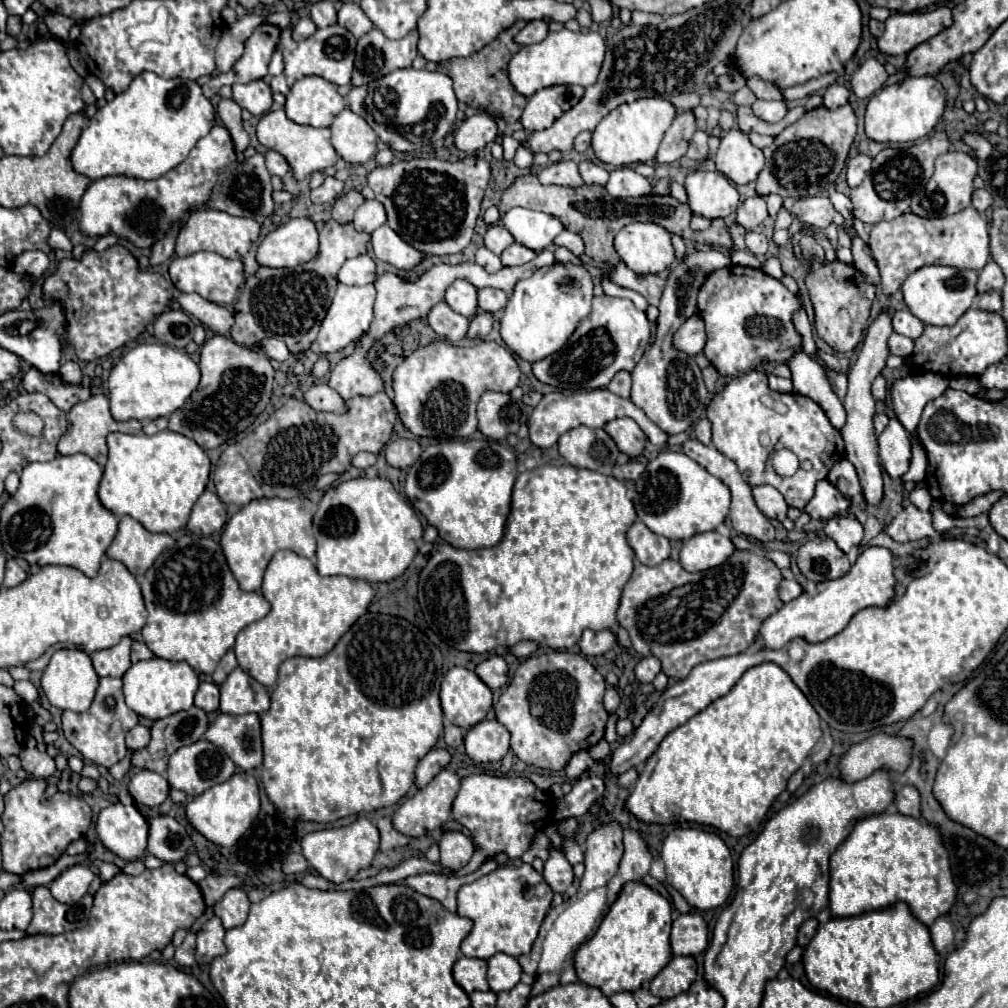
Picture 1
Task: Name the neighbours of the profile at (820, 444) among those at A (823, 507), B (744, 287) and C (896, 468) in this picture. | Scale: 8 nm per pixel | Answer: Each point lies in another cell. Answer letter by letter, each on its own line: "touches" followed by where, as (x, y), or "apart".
A: touches (813, 493)
B: touches (747, 371)
C: apart

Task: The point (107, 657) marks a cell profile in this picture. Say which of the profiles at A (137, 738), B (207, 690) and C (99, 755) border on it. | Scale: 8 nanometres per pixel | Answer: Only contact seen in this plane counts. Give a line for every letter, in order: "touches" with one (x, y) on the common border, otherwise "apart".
A: apart
B: apart
C: touches (110, 676)

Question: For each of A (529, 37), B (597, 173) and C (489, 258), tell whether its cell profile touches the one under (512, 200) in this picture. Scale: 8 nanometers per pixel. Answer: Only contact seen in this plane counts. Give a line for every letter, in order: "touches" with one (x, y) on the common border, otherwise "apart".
A: apart
B: touches (595, 184)
C: apart

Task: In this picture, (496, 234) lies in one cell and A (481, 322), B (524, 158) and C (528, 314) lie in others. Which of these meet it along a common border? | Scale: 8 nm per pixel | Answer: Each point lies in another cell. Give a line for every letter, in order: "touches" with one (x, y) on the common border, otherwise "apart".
A: apart
B: apart
C: apart

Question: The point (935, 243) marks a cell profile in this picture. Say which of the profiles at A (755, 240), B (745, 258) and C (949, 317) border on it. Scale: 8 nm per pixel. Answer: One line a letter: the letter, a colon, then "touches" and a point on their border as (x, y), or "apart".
A: apart
B: apart
C: touches (938, 264)

